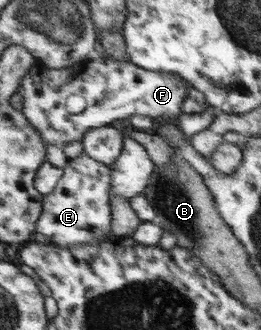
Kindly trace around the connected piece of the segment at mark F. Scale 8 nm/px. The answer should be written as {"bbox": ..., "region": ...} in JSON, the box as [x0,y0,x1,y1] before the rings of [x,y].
{"bbox":[19,51,191,145],"region":[[[98,51],[88,59],[66,68],[51,68],[41,61],[35,63],[30,72],[24,77],[19,94],[23,97],[21,111],[30,122],[42,133],[47,145],[83,141],[84,135],[90,130],[108,126],[114,120],[126,120],[130,116],[142,114],[152,120],[168,117],[178,120],[183,112],[183,102],[191,83],[179,74],[162,71],[146,70],[130,61],[116,60]]]}

